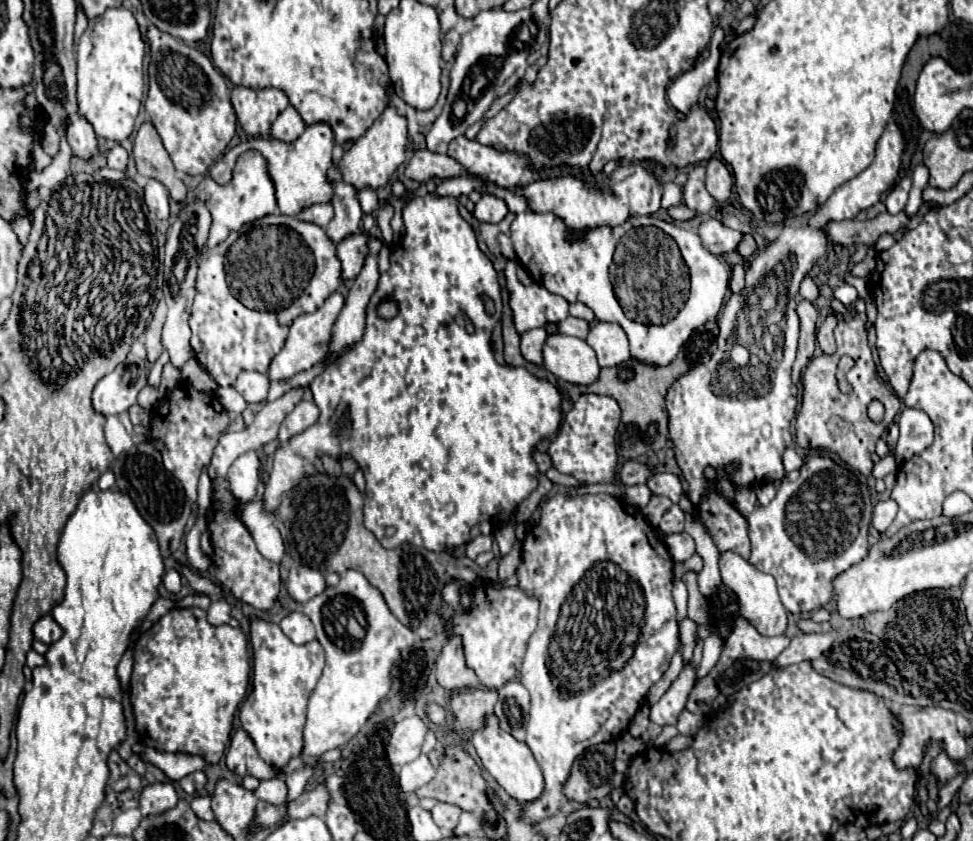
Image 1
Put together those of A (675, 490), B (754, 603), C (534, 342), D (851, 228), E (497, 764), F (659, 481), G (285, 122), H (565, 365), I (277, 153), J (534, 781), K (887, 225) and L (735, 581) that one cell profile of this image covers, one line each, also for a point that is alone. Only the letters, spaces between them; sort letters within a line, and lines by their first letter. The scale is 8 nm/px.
A F
B L
C
D K
E J
G
H
I

